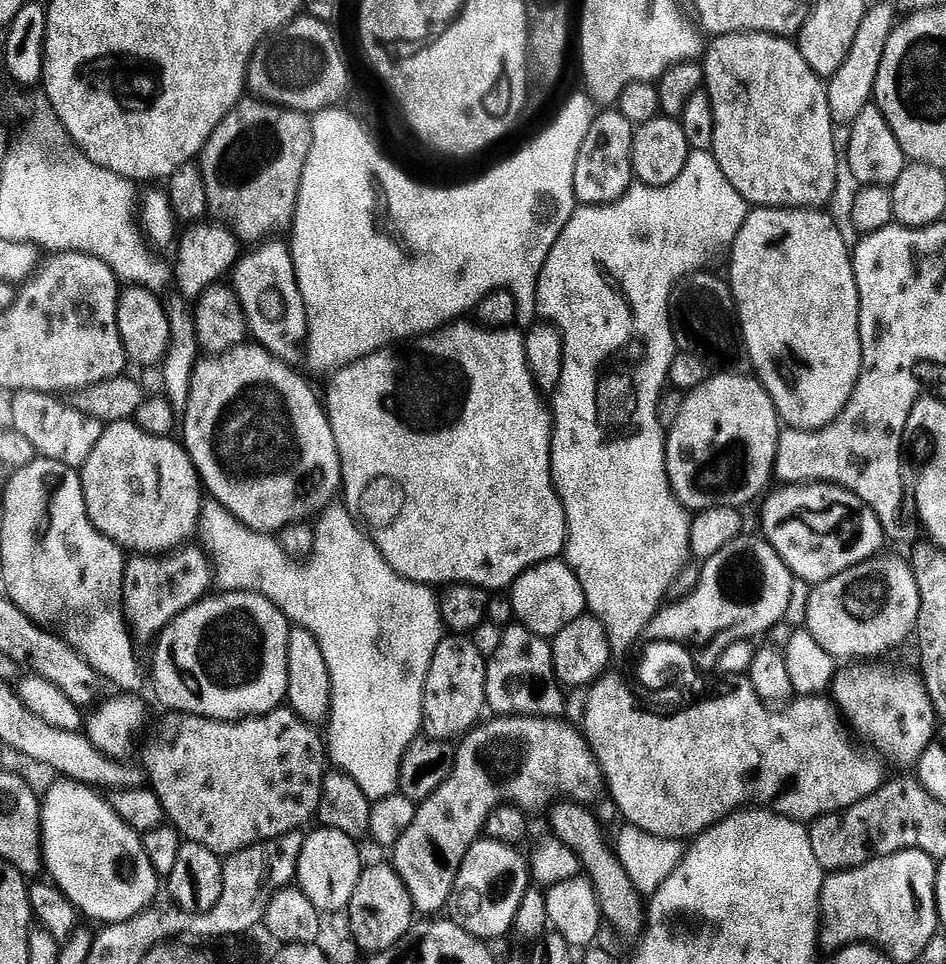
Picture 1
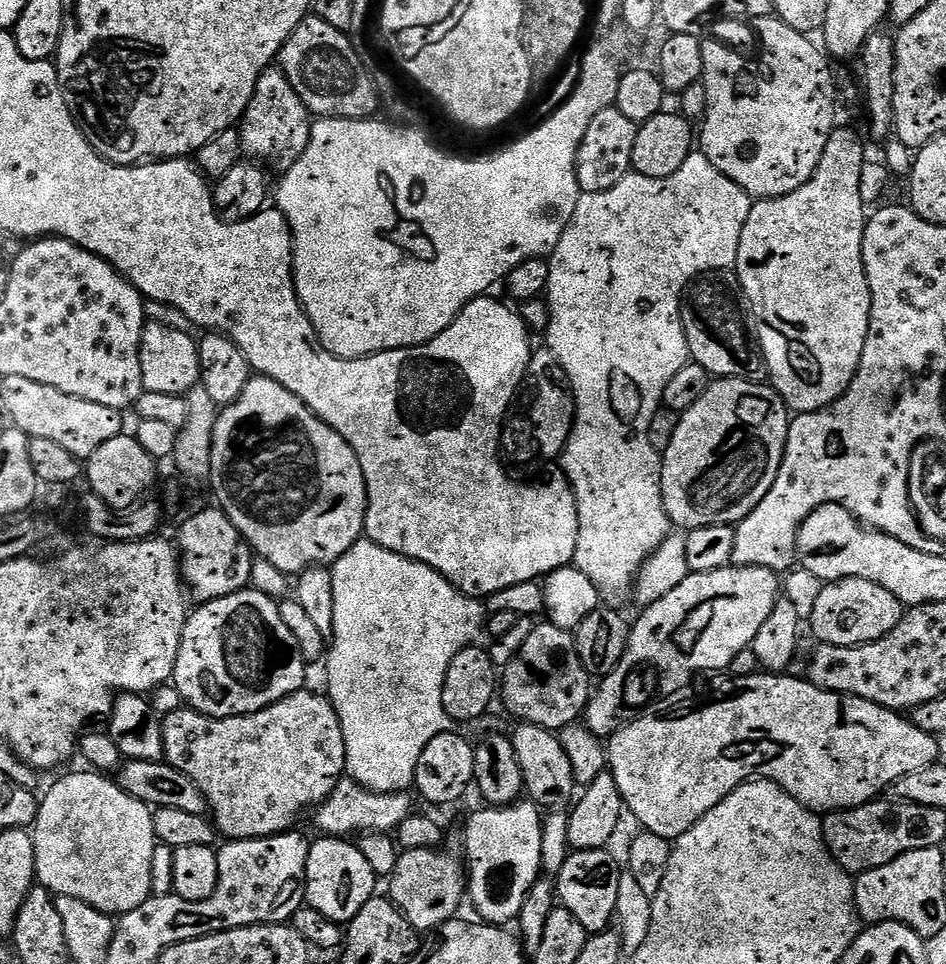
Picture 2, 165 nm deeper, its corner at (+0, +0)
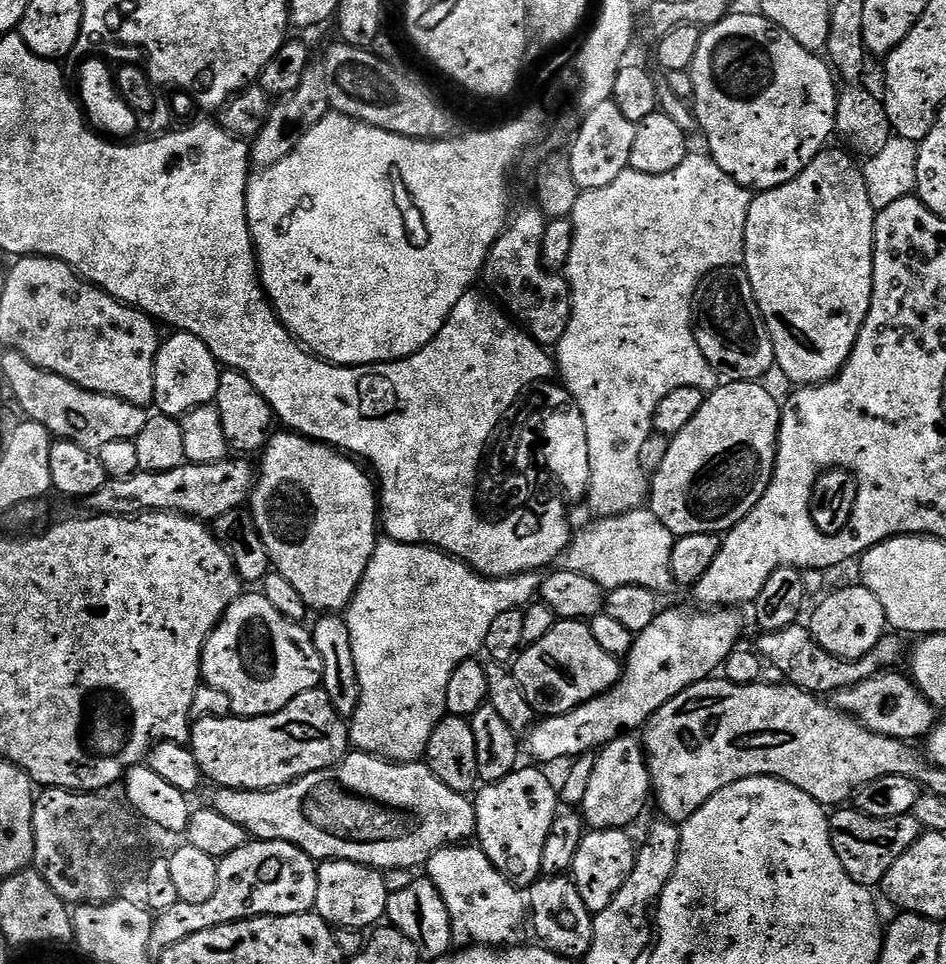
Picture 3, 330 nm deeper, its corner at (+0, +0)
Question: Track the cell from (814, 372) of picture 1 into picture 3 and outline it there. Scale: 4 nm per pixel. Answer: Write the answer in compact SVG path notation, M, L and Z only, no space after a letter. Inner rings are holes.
M825 147L823 152L819 152L810 162L810 166L806 166L806 170L802 170L802 174L798 174L798 178L794 178L777 188L772 188L769 192L753 195L750 214L746 214L746 238L744 239L742 267L750 278L754 298L758 302L770 338L774 342L776 368L779 371L784 371L785 378L793 380L793 385L796 386L824 384L844 369L844 364L854 350L858 334L866 322L866 314L870 310L870 302L872 301L872 243L874 242L878 210L870 202L870 194L866 194L864 169L859 163L856 165L857 157L843 147L840 147L841 149L832 147Z

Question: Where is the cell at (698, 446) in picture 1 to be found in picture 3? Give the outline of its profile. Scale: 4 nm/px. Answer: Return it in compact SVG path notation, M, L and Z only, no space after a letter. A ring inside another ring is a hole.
M760 382L721 383L712 392L705 395L702 402L702 410L698 410L698 414L694 414L694 418L690 418L689 424L677 436L669 439L666 459L662 461L662 466L658 466L658 470L651 473L650 476L650 510L662 522L662 526L666 526L666 530L672 532L673 537L706 534L707 532L726 534L735 524L742 522L746 518L746 514L750 514L750 510L754 510L754 506L760 501L762 494L766 494L766 486L770 486L772 472L776 469L776 443L780 441L780 413L782 411L782 404L779 399L776 401L763 388L764 386Z

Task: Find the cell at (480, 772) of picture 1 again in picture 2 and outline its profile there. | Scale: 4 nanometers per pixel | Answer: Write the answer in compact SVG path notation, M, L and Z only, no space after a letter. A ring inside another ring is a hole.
M409 848L401 851L387 884L386 892L392 903L420 934L431 934L442 927L447 920L453 919L459 913L456 911L459 910L460 903L465 903L466 900L466 872L461 861L459 864L454 857L447 856L444 850L435 848Z

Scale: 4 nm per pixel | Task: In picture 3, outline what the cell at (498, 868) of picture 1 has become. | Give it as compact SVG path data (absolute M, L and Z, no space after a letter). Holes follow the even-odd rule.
M517 767L506 778L485 784L475 793L475 843L510 883L524 890L542 876L542 850L551 824L558 815L558 788L539 767ZM557 806L557 808L556 808Z

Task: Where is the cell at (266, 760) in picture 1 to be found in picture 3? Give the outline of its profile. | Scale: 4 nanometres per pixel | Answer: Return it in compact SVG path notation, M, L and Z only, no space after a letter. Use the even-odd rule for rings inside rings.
M323 687L306 690L294 698L282 710L269 716L245 718L225 714L225 716L204 716L192 726L190 747L198 762L201 773L213 780L213 785L221 788L241 788L242 790L266 790L293 784L306 774L333 768L350 751L350 728L345 717L338 715Z

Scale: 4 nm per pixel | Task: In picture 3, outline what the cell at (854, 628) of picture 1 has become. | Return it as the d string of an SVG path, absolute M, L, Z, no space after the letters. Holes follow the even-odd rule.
M862 586L856 588L840 588L832 592L812 612L812 621L807 621L806 627L812 633L812 639L830 654L843 660L857 660L872 652L874 646L889 631L886 610L882 610L882 602L870 594Z

